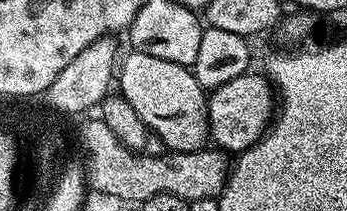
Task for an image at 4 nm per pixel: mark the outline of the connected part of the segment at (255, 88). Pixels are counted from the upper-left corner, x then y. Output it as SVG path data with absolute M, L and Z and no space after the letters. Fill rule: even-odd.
M248 72L229 80L229 84L221 84L210 91L207 100L207 129L209 138L218 149L231 156L238 156L252 146L258 138L262 138L273 118L277 106L277 98L269 89L269 82L262 73Z

